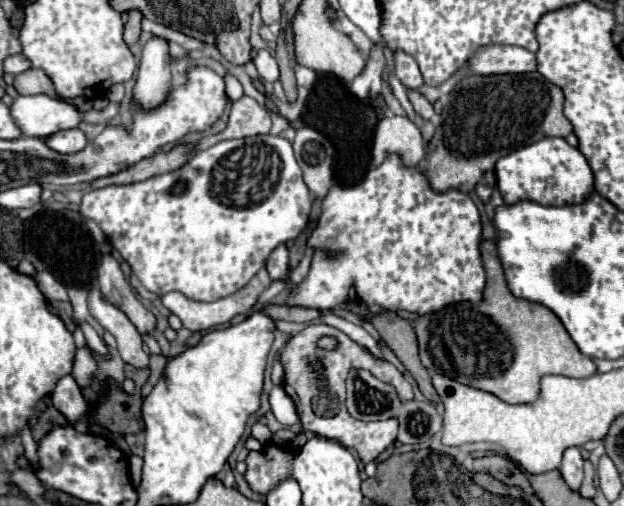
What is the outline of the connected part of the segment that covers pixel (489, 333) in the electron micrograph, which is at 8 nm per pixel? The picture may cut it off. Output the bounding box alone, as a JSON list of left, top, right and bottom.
[413,240,597,404]

